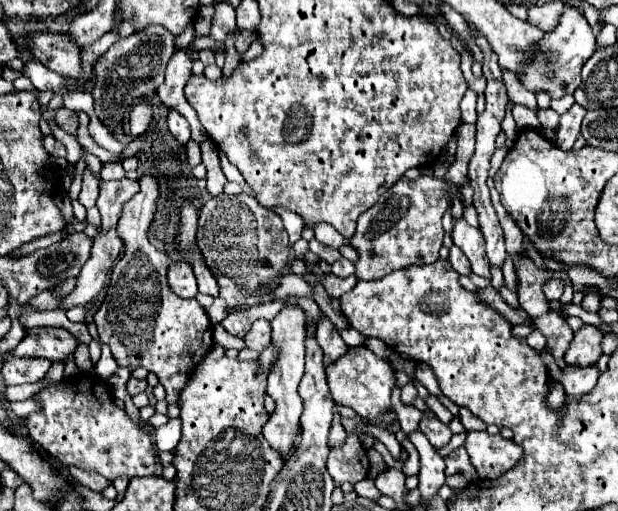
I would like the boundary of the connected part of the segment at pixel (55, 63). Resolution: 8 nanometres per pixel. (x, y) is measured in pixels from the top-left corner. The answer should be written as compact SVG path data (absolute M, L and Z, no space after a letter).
M35 32L31 36L33 54L47 68L61 76L81 78L83 76L83 48L69 34L59 32Z

